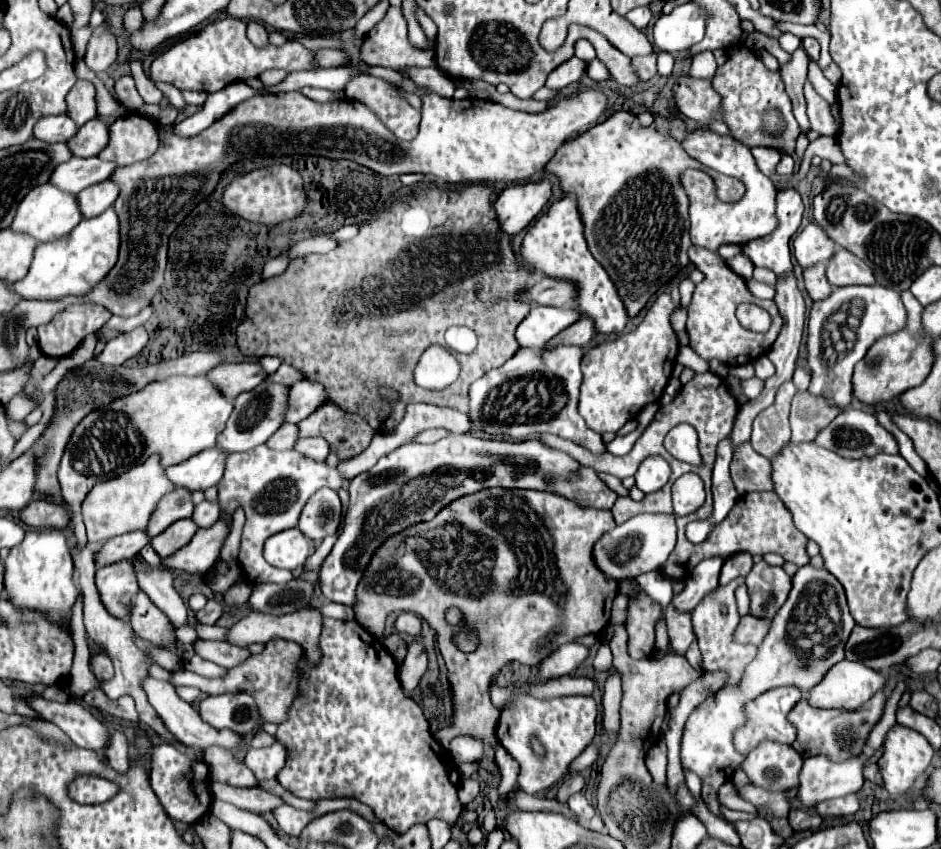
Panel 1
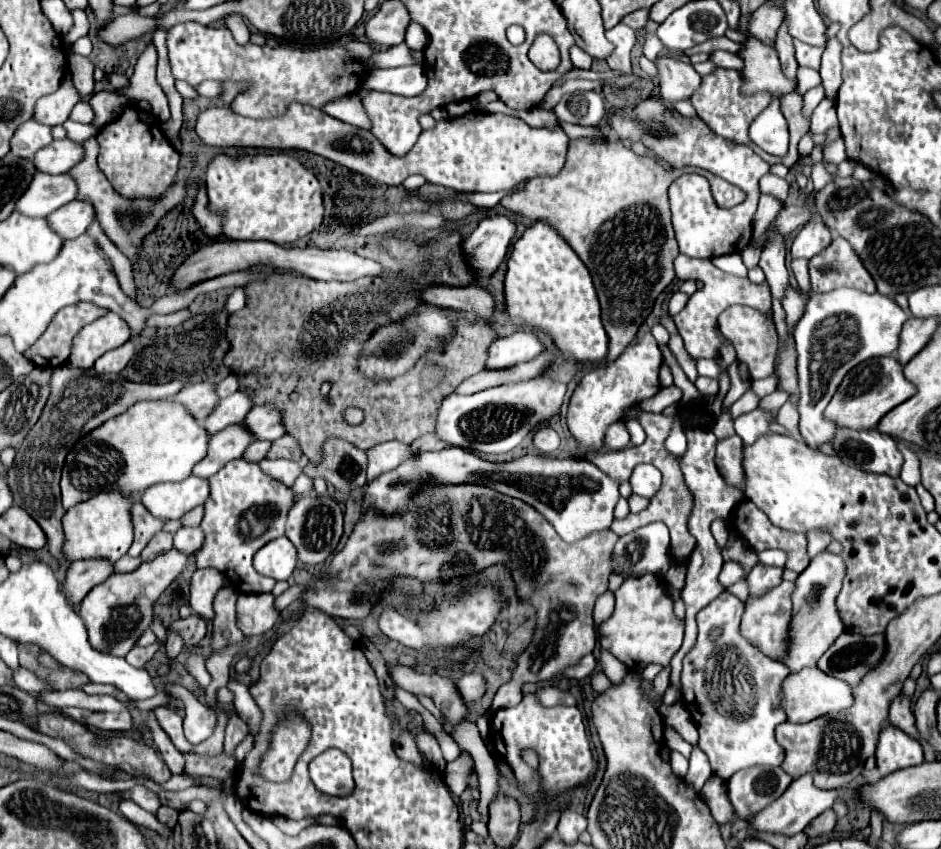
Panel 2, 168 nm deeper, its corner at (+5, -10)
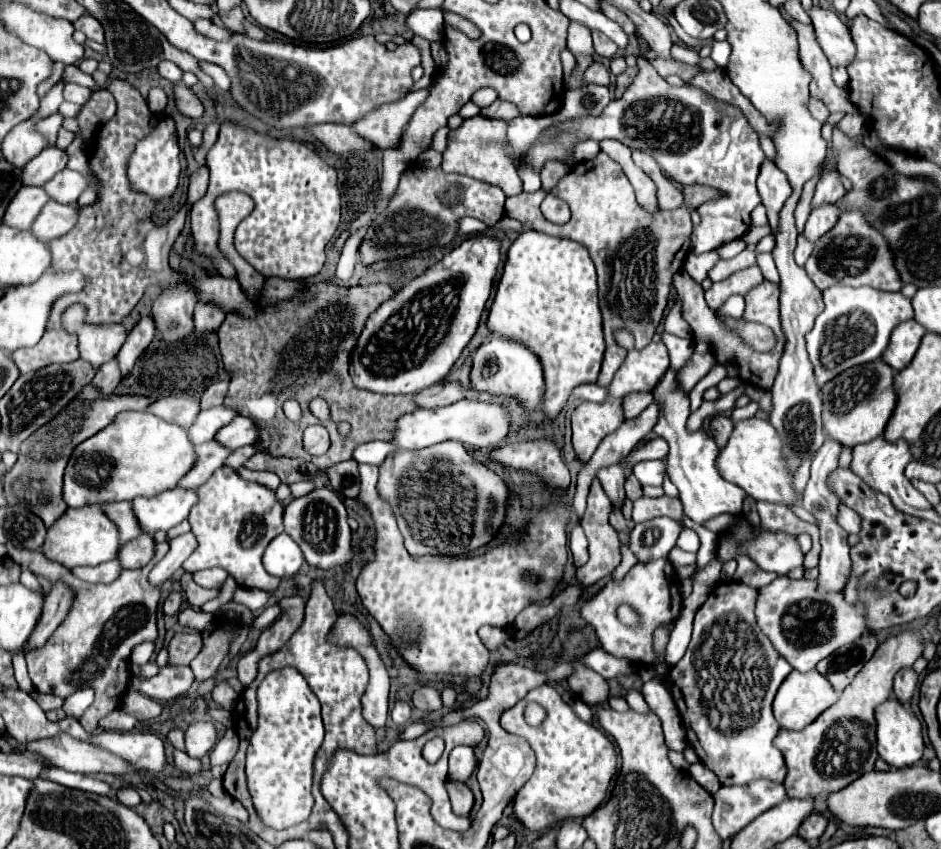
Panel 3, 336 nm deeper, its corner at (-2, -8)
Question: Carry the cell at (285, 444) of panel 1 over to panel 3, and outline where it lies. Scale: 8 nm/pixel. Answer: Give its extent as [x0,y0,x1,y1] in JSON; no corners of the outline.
[225,446,257,468]

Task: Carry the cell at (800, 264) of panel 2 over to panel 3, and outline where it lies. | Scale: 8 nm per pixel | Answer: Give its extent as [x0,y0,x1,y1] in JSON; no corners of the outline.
[795,234,813,266]

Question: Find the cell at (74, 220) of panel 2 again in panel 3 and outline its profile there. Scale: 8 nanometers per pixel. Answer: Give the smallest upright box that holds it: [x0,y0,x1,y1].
[31,202,77,242]

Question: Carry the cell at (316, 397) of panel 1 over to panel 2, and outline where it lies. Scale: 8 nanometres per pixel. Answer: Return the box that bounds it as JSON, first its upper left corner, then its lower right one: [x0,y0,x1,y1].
[244,404,286,442]

